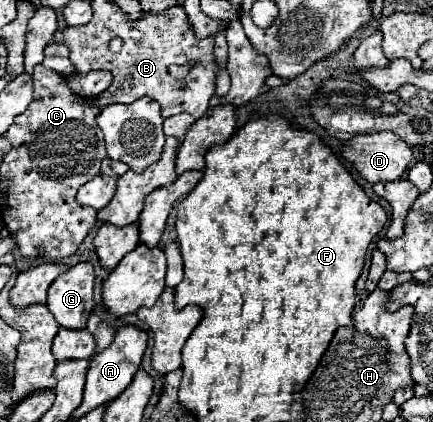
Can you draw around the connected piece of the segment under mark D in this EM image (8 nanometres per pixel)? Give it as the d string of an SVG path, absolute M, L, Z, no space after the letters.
M374 132L374 134L354 136L350 142L346 142L346 148L342 154L346 160L354 162L356 170L370 184L400 180L404 176L404 172L408 170L408 166L412 164L412 158L414 158L412 148L400 136L394 136L394 132Z

